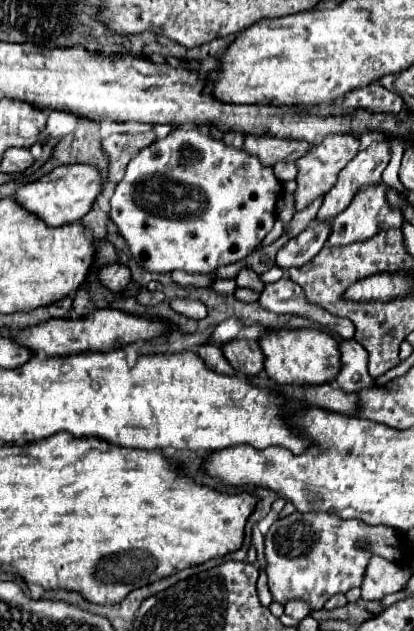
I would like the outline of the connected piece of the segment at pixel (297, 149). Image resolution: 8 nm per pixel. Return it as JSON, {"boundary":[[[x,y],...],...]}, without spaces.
{"boundary":[[[246,136],[244,150],[250,154],[256,154],[264,164],[274,166],[276,162],[292,162],[308,154],[312,148],[306,140],[288,140],[288,138],[276,138],[276,136]]]}

